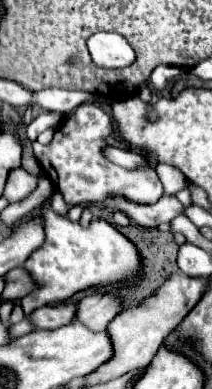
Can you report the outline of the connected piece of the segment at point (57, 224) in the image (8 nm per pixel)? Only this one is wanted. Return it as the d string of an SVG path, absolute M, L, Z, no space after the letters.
M42 203L36 211L44 223L46 239L42 247L36 249L22 263L22 267L36 281L36 289L20 301L26 315L50 303L64 303L66 297L72 297L74 293L84 289L100 285L108 287L116 283L132 283L134 279L140 279L144 267L140 251L128 237L124 237L108 221L92 219L84 227L78 221L70 221L68 217L54 213L48 203Z

